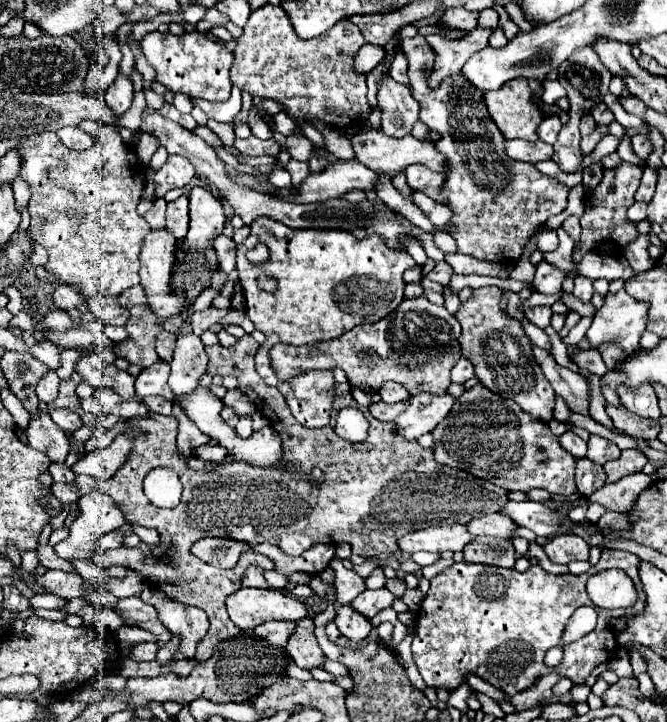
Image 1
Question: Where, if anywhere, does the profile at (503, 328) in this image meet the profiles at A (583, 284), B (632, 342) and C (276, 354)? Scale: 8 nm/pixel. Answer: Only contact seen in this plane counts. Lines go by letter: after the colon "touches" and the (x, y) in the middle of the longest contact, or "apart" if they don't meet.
A: apart
B: apart
C: touches (458, 335)

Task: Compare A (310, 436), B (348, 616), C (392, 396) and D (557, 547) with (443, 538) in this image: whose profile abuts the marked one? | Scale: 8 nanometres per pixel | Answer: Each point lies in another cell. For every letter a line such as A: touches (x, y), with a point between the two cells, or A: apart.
A: touches (426, 527)
B: apart
C: apart
D: apart

